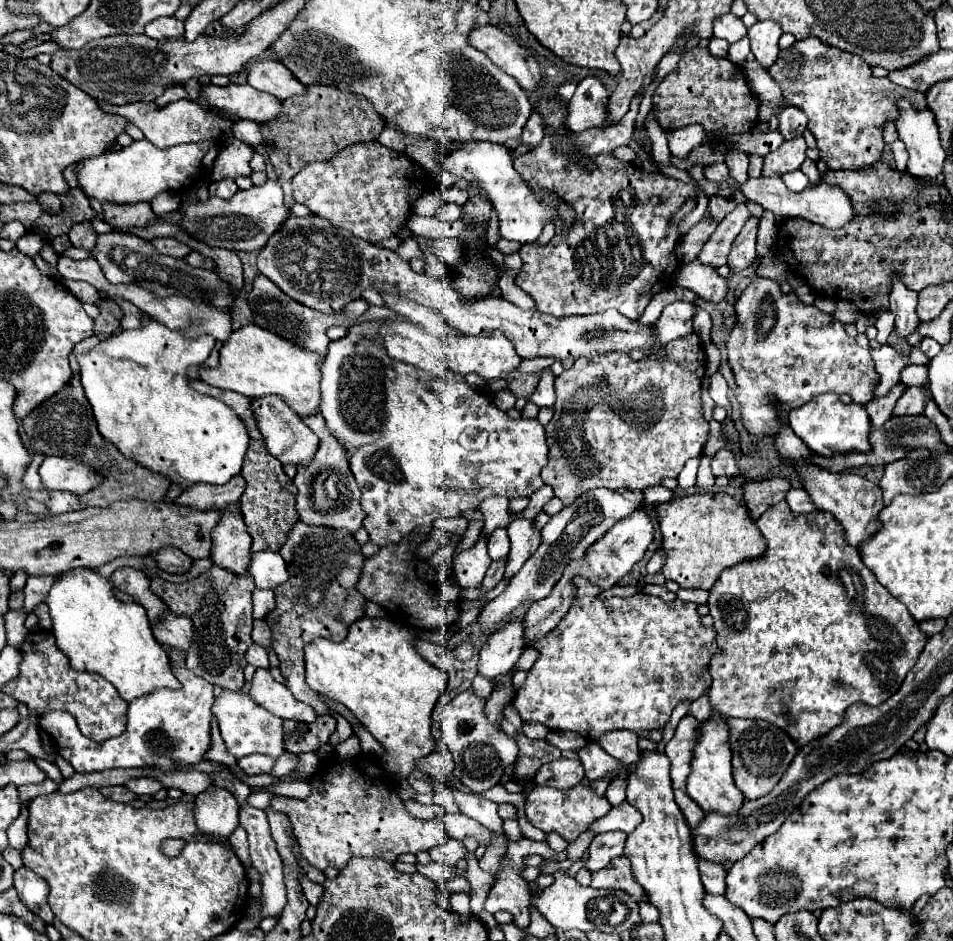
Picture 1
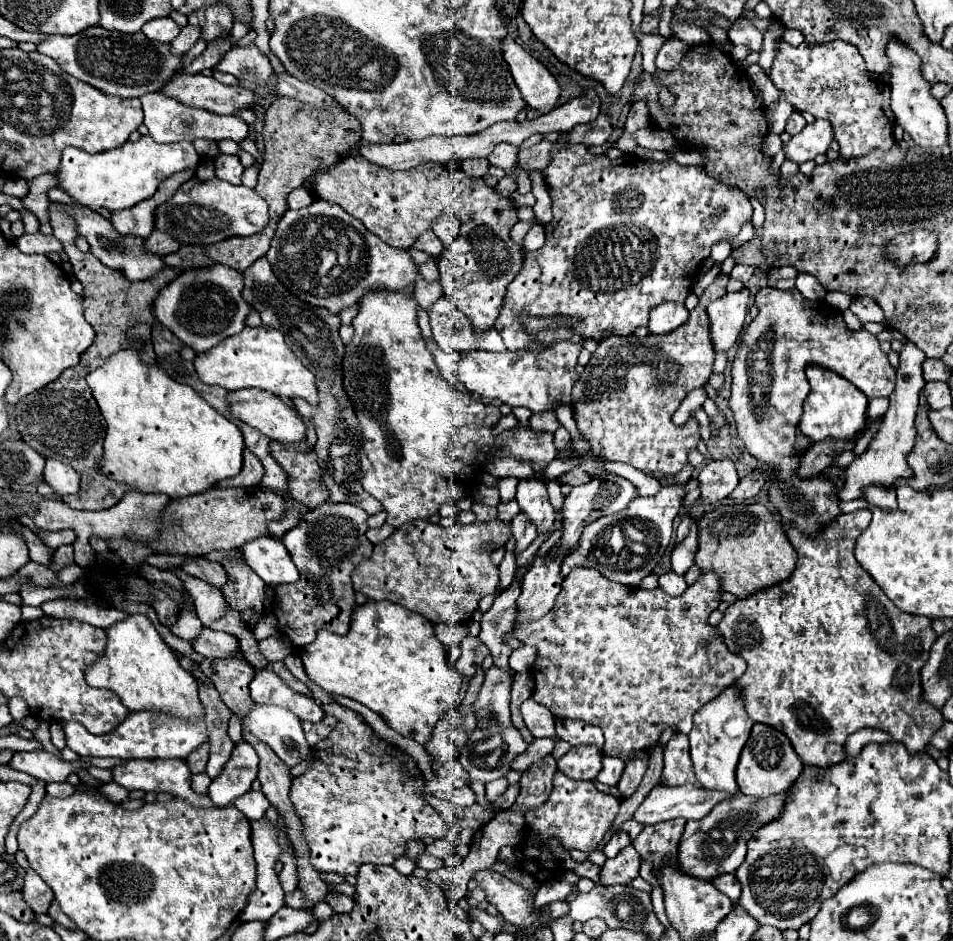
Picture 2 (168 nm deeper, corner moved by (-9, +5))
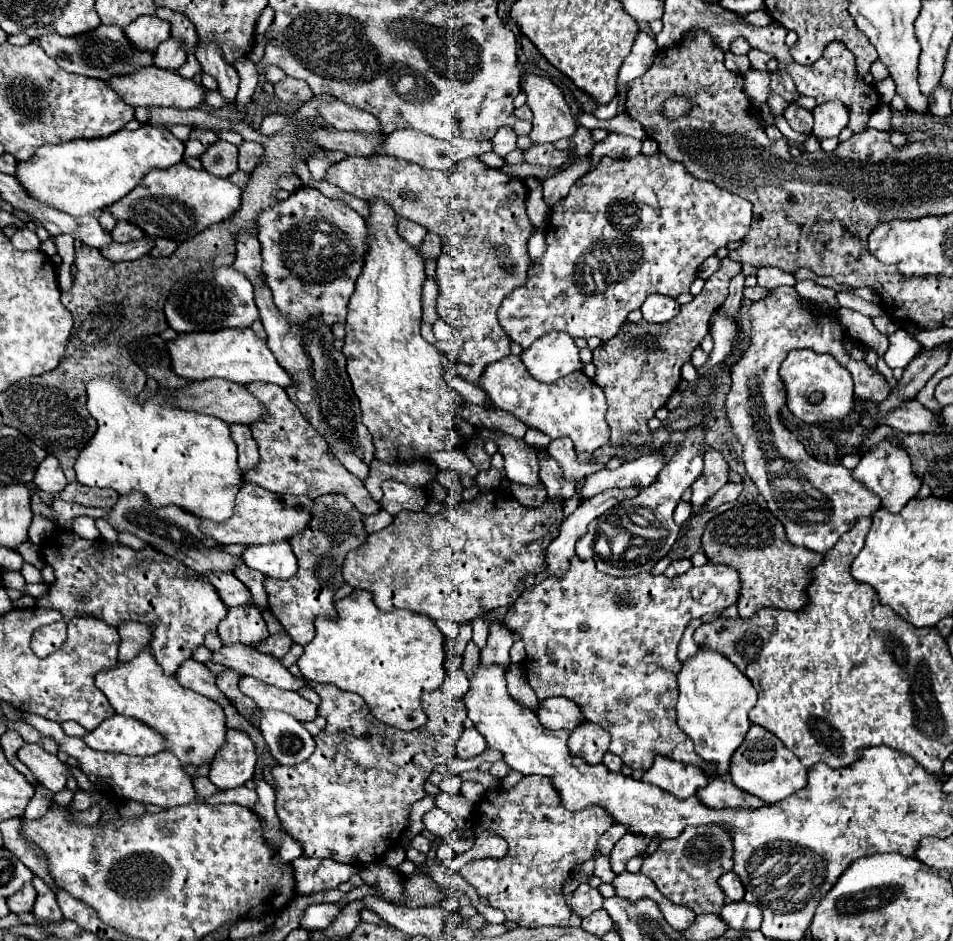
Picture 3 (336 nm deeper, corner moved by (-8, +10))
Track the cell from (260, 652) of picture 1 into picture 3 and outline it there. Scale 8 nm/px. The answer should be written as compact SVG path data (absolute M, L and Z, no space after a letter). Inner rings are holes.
M284 632L284 634L274 634L274 636L268 636L266 640L262 640L256 648L264 654L270 654L274 658L284 658L284 654L290 650L290 646L294 644L294 640Z

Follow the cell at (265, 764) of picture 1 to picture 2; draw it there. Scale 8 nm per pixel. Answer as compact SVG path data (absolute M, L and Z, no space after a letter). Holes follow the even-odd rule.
M239 741L223 771L209 785L209 797L217 807L227 807L233 799L245 795L257 779L259 757L247 741Z

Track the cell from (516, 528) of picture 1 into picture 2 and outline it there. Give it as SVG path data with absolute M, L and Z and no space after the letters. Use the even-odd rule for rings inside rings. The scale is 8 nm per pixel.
M531 475L527 479L519 479L515 499L517 499L521 511L535 523L539 533L545 533L553 527L555 509L549 503L545 483L537 475Z

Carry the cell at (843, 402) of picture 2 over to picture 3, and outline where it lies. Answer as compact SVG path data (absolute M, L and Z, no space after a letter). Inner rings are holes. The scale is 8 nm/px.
M792 350L780 366L780 378L784 380L788 394L788 410L806 424L820 426L824 422L840 422L854 410L856 396L852 376L830 354L818 354L812 350Z

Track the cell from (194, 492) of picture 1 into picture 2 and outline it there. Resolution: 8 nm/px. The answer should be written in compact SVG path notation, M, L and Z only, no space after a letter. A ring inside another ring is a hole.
M249 453L249 457L243 459L241 473L235 475L235 477L225 479L221 483L217 483L217 487L223 487L225 489L225 487L251 487L251 485L259 485L263 473L265 471L261 467L261 461L253 453Z

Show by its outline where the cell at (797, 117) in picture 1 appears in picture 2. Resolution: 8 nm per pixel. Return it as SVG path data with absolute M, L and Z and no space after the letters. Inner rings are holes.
M793 111L793 115L791 115L791 117L789 117L789 121L787 121L785 131L787 131L789 135L797 135L805 125L807 125L807 121L803 119L803 115L801 115L799 111Z

